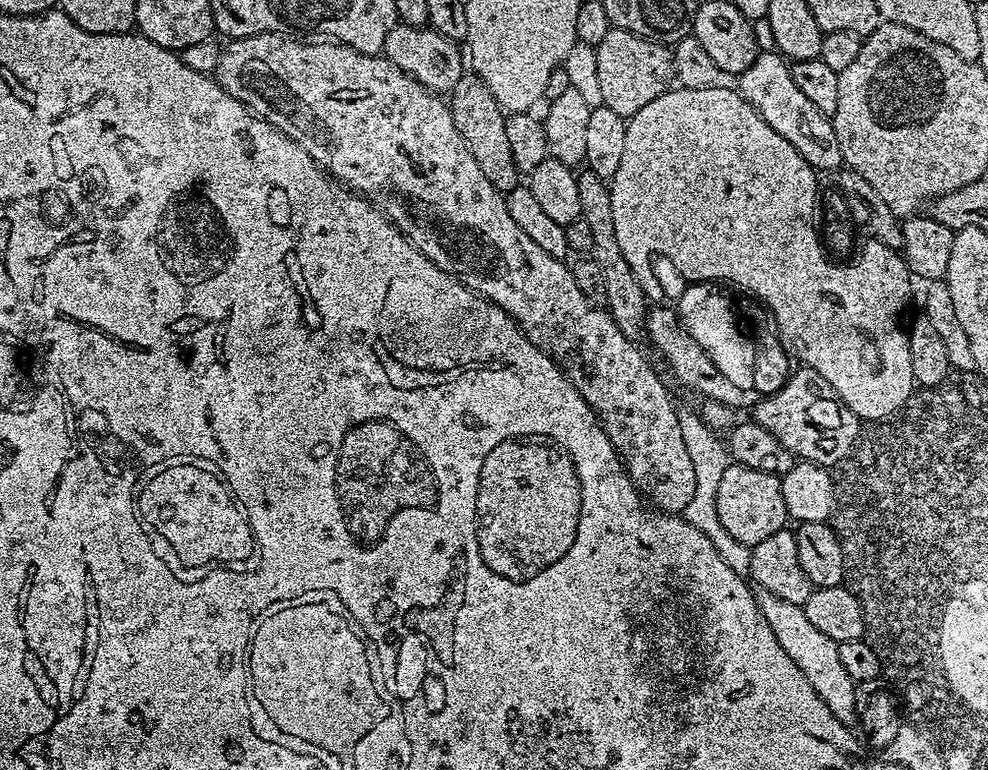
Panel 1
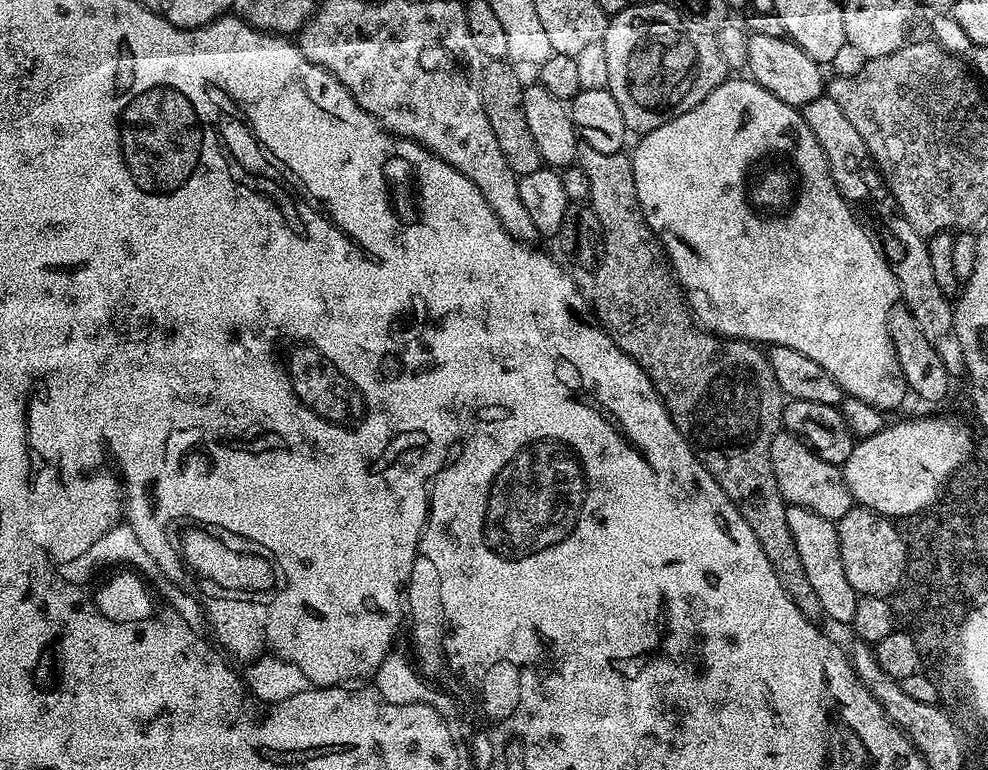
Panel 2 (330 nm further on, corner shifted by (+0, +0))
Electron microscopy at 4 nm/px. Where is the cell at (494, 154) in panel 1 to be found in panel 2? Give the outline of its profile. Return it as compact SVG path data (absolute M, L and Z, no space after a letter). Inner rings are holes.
M507 59L489 60L485 63L482 74L482 110L486 110L486 118L490 118L490 130L494 130L494 138L498 138L498 146L506 157L506 162L510 162L510 170L521 177L534 174L534 170L542 167L544 159L542 154L538 154L538 146L526 123L526 110L522 110L525 85L520 84L520 76L515 70L517 71Z

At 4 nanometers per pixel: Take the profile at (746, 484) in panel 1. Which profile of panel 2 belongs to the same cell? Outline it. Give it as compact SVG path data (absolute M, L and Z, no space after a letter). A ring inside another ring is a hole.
M783 430L777 432L774 442L770 442L770 462L774 466L778 490L788 504L806 506L806 510L814 510L814 514L822 514L822 518L833 522L853 508L854 501L841 465L826 462L819 452L809 448L794 434Z

